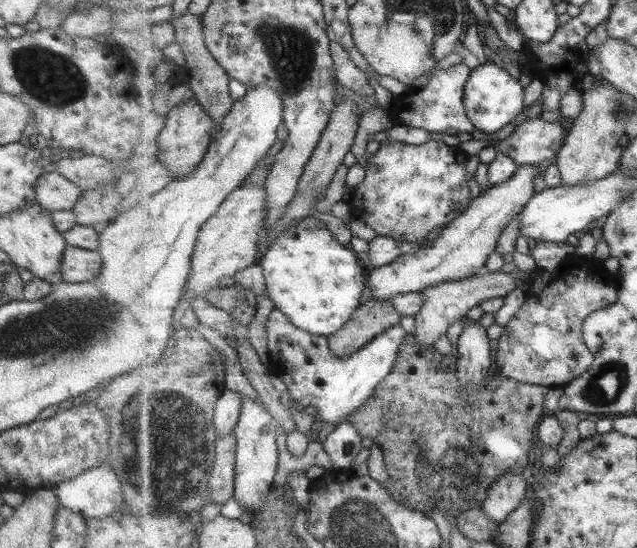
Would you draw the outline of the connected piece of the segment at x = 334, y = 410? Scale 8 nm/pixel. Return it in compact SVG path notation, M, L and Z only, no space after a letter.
M278 308L270 314L266 328L272 360L271 372L286 384L291 400L304 407L310 405L316 408L319 428L330 424L339 425L344 418L366 404L375 394L377 386L392 374L400 348L408 336L404 328L396 324L353 356L339 357L333 354L328 337L302 330Z

